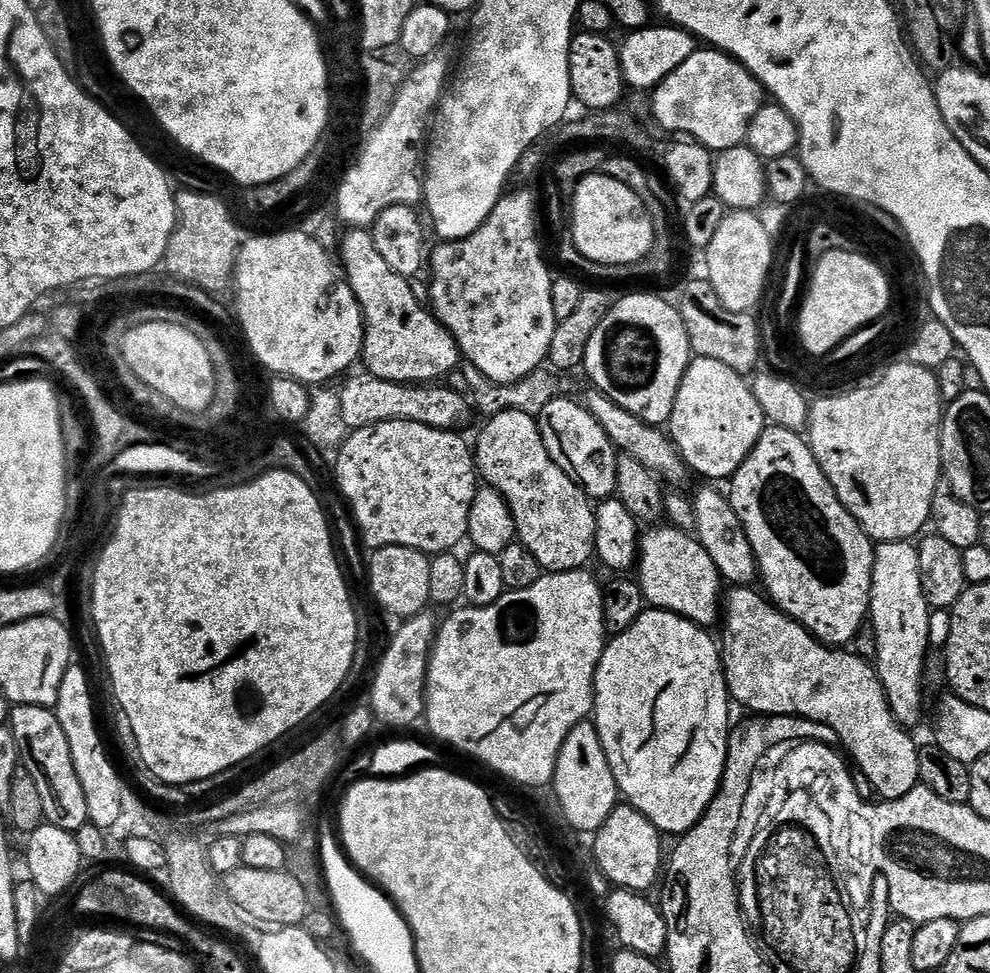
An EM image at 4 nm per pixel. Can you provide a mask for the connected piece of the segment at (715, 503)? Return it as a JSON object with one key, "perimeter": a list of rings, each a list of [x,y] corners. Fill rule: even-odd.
{"perimeter":[[[704,486],[708,488],[700,488],[696,492],[696,496],[691,497],[692,505],[694,506],[694,518],[696,519],[695,537],[700,541],[701,546],[706,550],[706,554],[710,554],[710,558],[714,558],[714,566],[720,572],[721,577],[729,585],[732,586],[748,586],[755,581],[758,576],[756,566],[756,555],[750,546],[750,542],[746,538],[746,530],[742,526],[742,522],[738,522],[738,514],[734,514],[731,502],[728,501],[727,495],[722,491],[719,492],[719,487]]]}

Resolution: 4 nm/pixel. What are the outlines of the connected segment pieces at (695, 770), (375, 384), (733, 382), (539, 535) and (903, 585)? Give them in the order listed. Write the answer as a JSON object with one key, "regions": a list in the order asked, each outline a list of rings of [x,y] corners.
{"regions":[[[[649,607],[624,632],[617,632],[604,645],[604,653],[598,662],[596,671],[596,698],[594,701],[594,723],[598,730],[598,738],[602,742],[602,750],[606,750],[606,762],[610,762],[610,770],[616,779],[616,787],[619,795],[623,797],[632,807],[640,813],[654,827],[660,829],[661,833],[672,835],[672,838],[679,838],[691,830],[702,818],[705,810],[710,806],[711,800],[720,790],[723,782],[724,767],[726,766],[728,735],[730,723],[728,724],[728,683],[724,680],[724,666],[722,663],[722,652],[712,641],[707,627],[695,624],[687,620],[685,616],[679,616],[673,612],[667,612],[661,608]]],[[[364,374],[362,378],[356,376],[350,379],[343,387],[341,386],[339,393],[342,418],[344,418],[344,424],[351,431],[376,425],[378,422],[398,420],[419,422],[424,426],[432,426],[435,429],[455,431],[469,422],[470,412],[472,413],[471,403],[466,396],[462,396],[442,384],[402,385]]],[[[714,358],[689,359],[666,428],[680,457],[695,475],[697,472],[705,476],[708,482],[727,481],[742,466],[750,450],[754,450],[765,427],[762,406],[758,406],[751,383],[741,373]]],[[[507,409],[496,416],[487,417],[486,424],[488,425],[481,430],[480,437],[477,438],[476,444],[474,440],[476,471],[479,479],[483,481],[487,487],[498,490],[498,494],[502,494],[502,498],[508,503],[508,509],[516,523],[516,535],[519,543],[524,544],[526,550],[530,550],[530,554],[534,554],[534,558],[538,558],[540,567],[545,573],[572,572],[575,568],[584,568],[585,565],[587,565],[587,560],[589,559],[591,561],[593,559],[596,550],[596,514],[594,511],[594,504],[589,496],[584,493],[584,489],[564,473],[562,466],[558,466],[558,462],[554,462],[554,458],[550,458],[550,450],[546,450],[546,442],[542,442],[542,434],[540,433],[537,417],[524,413],[522,410]]],[[[899,540],[877,543],[875,549],[870,609],[870,623],[878,634],[878,654],[874,667],[894,718],[912,730],[924,708],[924,659],[930,652],[931,611],[922,590],[918,547],[907,540]]]]}

